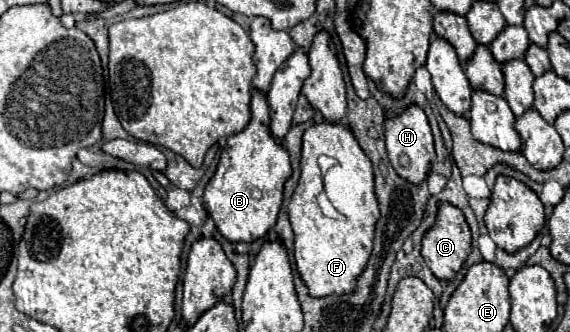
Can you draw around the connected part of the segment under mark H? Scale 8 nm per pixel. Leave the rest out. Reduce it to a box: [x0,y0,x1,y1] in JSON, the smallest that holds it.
[385,106,435,184]

